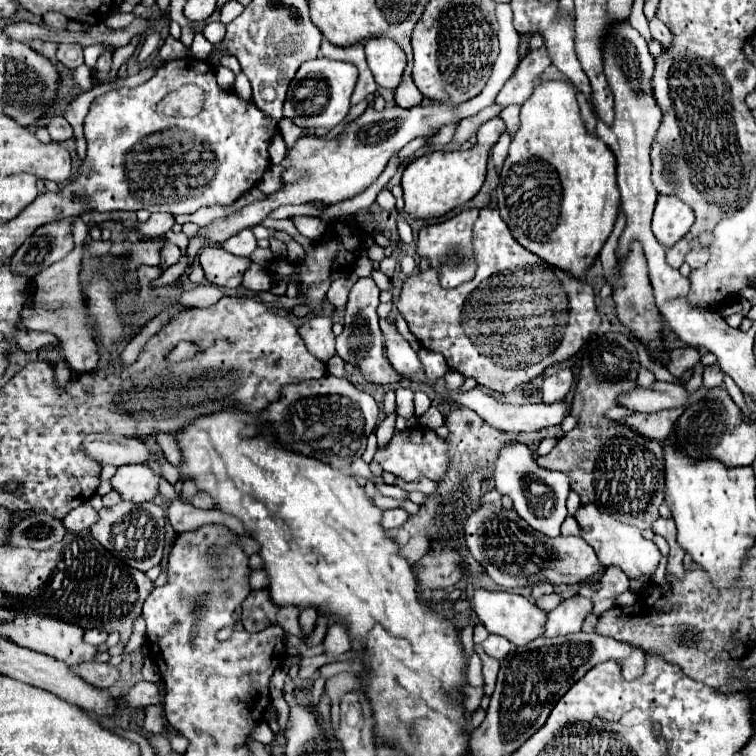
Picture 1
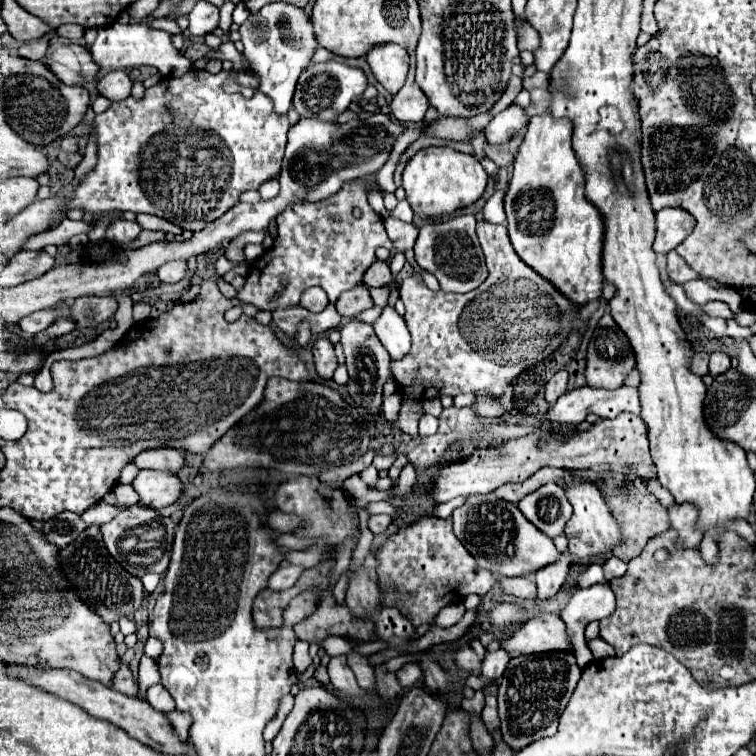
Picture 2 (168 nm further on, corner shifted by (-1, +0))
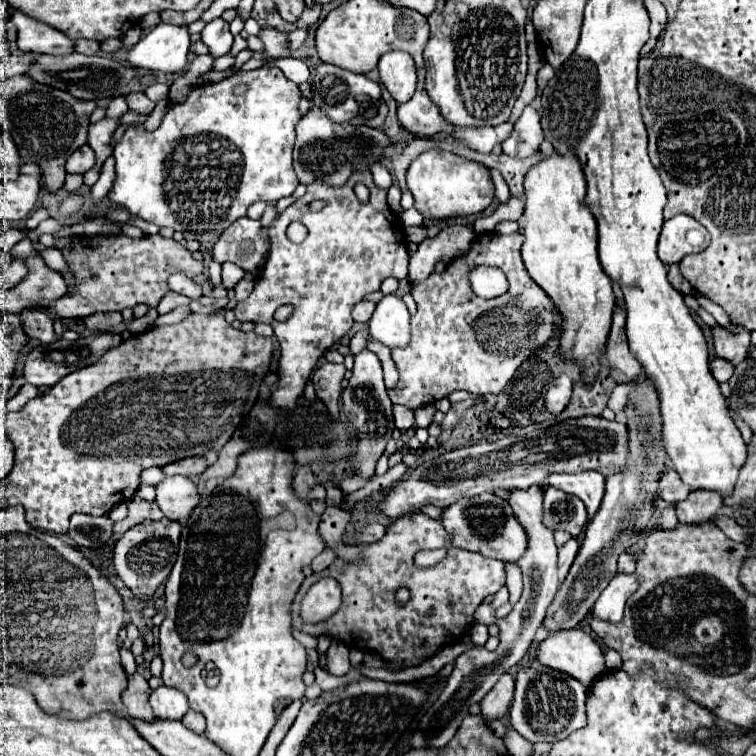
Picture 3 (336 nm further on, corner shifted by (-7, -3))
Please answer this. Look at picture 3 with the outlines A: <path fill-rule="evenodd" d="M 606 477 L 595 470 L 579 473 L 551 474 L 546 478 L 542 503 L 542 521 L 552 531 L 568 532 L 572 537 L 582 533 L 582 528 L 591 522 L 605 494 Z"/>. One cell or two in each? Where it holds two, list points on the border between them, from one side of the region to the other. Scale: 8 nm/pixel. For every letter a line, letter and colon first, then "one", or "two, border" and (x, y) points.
A: two, border (545, 487), (557, 487), (575, 495), (584, 505), (586, 511), (585, 521), (587, 523)

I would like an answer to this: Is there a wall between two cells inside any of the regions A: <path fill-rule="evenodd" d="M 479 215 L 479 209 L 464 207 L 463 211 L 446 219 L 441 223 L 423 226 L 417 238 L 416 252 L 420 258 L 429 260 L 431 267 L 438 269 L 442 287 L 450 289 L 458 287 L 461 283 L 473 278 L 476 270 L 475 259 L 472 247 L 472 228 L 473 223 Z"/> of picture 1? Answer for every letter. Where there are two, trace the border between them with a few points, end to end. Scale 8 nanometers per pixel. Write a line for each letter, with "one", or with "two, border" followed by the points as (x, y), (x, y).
A: one

